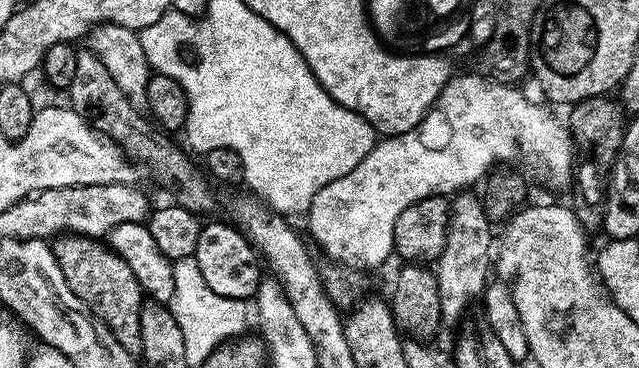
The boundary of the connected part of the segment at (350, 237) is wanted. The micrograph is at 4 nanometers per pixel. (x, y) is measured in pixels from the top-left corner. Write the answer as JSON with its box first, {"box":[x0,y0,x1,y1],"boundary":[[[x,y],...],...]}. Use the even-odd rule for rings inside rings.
{"box":[306,71,578,271],"boundary":[[[476,71],[470,73],[460,73],[449,76],[448,82],[442,87],[442,91],[438,95],[436,104],[429,109],[428,114],[415,125],[410,131],[405,133],[397,133],[395,135],[385,136],[383,139],[377,140],[376,146],[370,151],[370,155],[366,155],[366,159],[362,159],[362,163],[358,163],[358,167],[354,167],[354,171],[350,171],[350,175],[342,175],[342,179],[334,179],[334,183],[326,183],[326,187],[322,187],[322,191],[318,191],[318,195],[314,195],[314,199],[310,203],[306,220],[308,220],[308,233],[314,240],[320,244],[320,249],[326,256],[332,257],[333,262],[339,263],[347,268],[357,271],[365,271],[364,269],[376,269],[389,256],[394,253],[394,222],[398,219],[398,215],[402,215],[402,211],[406,211],[406,207],[410,207],[410,203],[418,203],[418,199],[426,199],[437,195],[455,195],[461,191],[472,187],[472,184],[483,182],[503,161],[512,161],[519,155],[530,168],[536,169],[537,173],[543,177],[548,185],[553,185],[556,189],[567,190],[572,181],[572,170],[578,160],[576,146],[572,139],[572,130],[567,124],[564,125],[547,109],[549,106],[535,105],[522,88],[515,84],[504,84],[494,81],[488,75],[481,75]]]}

